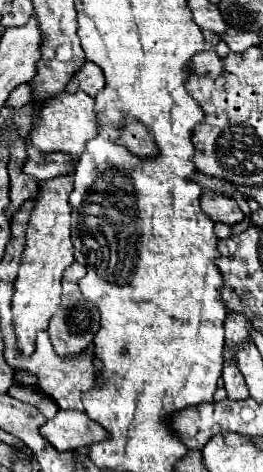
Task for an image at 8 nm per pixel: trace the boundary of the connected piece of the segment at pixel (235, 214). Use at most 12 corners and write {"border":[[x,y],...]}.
{"border":[[205,192],[201,210],[213,222],[245,218],[233,198]]}

